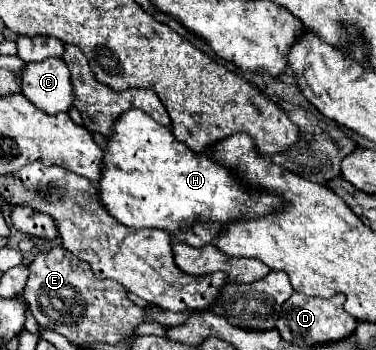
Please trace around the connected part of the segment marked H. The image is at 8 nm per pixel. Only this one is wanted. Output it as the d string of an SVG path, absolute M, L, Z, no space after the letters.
M128 109L114 121L114 129L106 137L100 179L94 185L100 205L122 225L154 227L168 233L190 227L194 221L254 219L282 205L274 195L246 191L226 167L176 141L168 127L158 125L142 109Z

